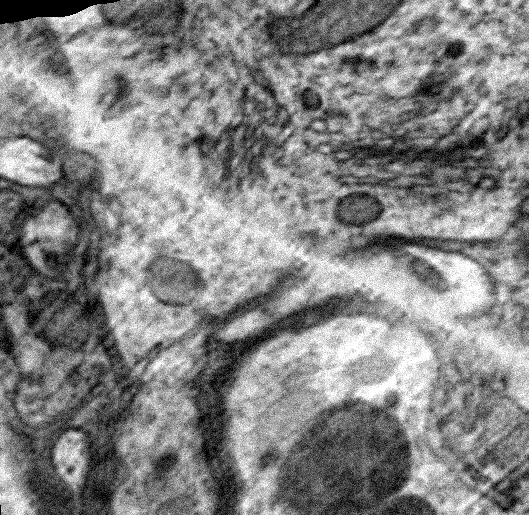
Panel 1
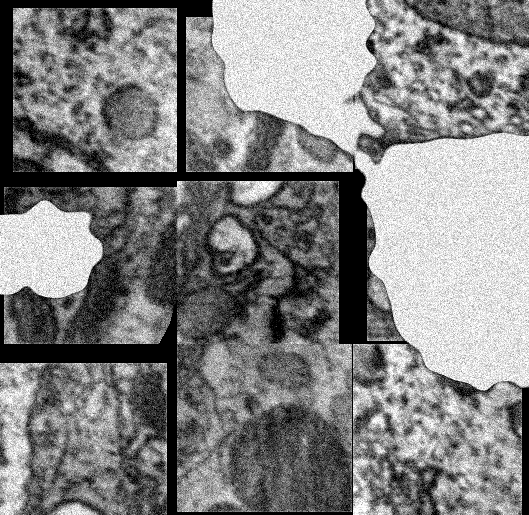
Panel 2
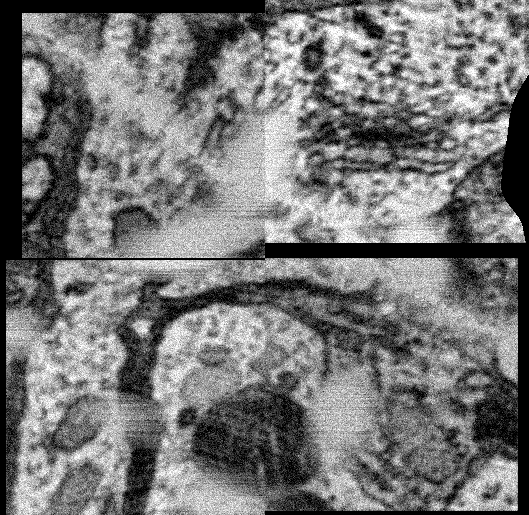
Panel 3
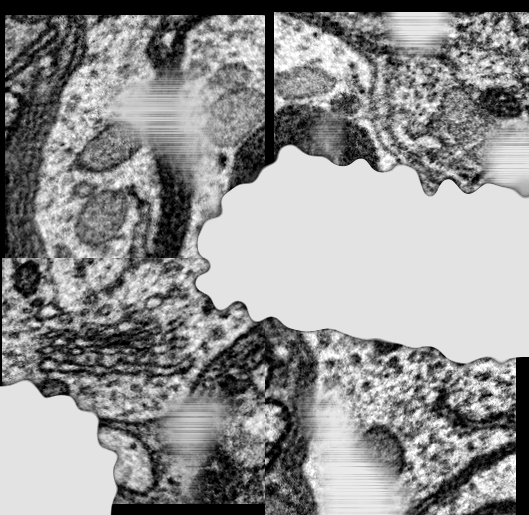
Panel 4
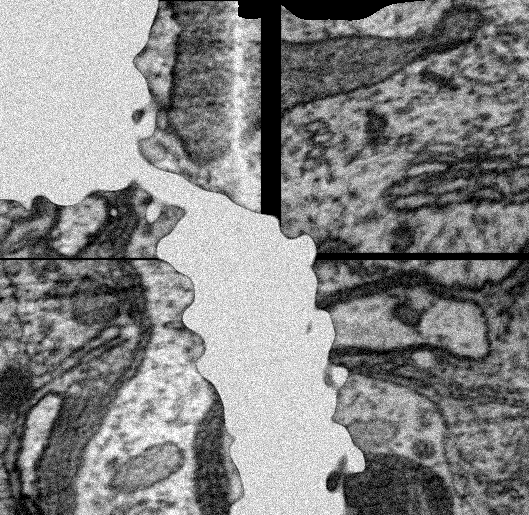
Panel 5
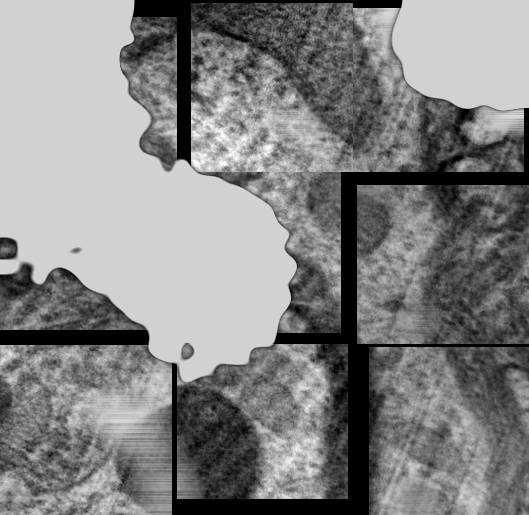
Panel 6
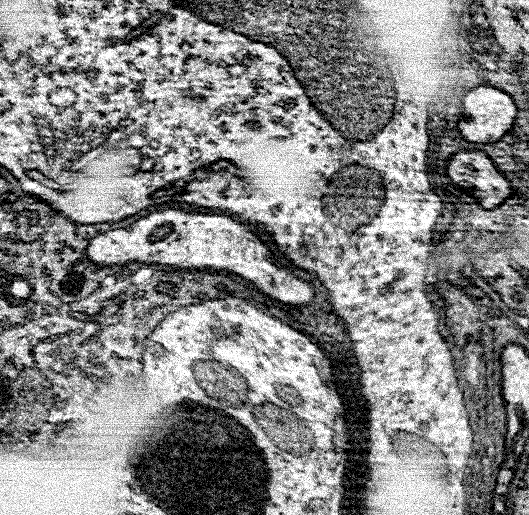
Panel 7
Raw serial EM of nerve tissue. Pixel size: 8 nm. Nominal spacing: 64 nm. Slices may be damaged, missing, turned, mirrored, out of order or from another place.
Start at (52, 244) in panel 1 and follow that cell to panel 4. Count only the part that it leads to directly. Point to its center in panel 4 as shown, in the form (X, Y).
(267, 424)

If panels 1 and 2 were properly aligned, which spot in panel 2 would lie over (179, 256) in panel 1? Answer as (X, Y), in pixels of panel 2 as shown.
(115, 89)

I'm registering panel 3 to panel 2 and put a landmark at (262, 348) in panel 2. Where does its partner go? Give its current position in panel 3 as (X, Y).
(290, 340)

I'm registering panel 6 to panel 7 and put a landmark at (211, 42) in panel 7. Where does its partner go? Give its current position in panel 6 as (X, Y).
(217, 47)

